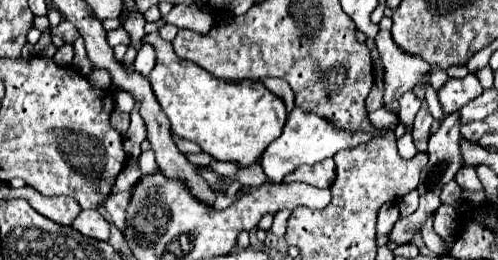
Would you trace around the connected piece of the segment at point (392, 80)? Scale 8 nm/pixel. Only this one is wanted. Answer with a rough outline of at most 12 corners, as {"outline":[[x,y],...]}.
{"outline":[[390,31],[376,45],[386,71],[384,107],[428,79],[430,65],[402,53]]}

